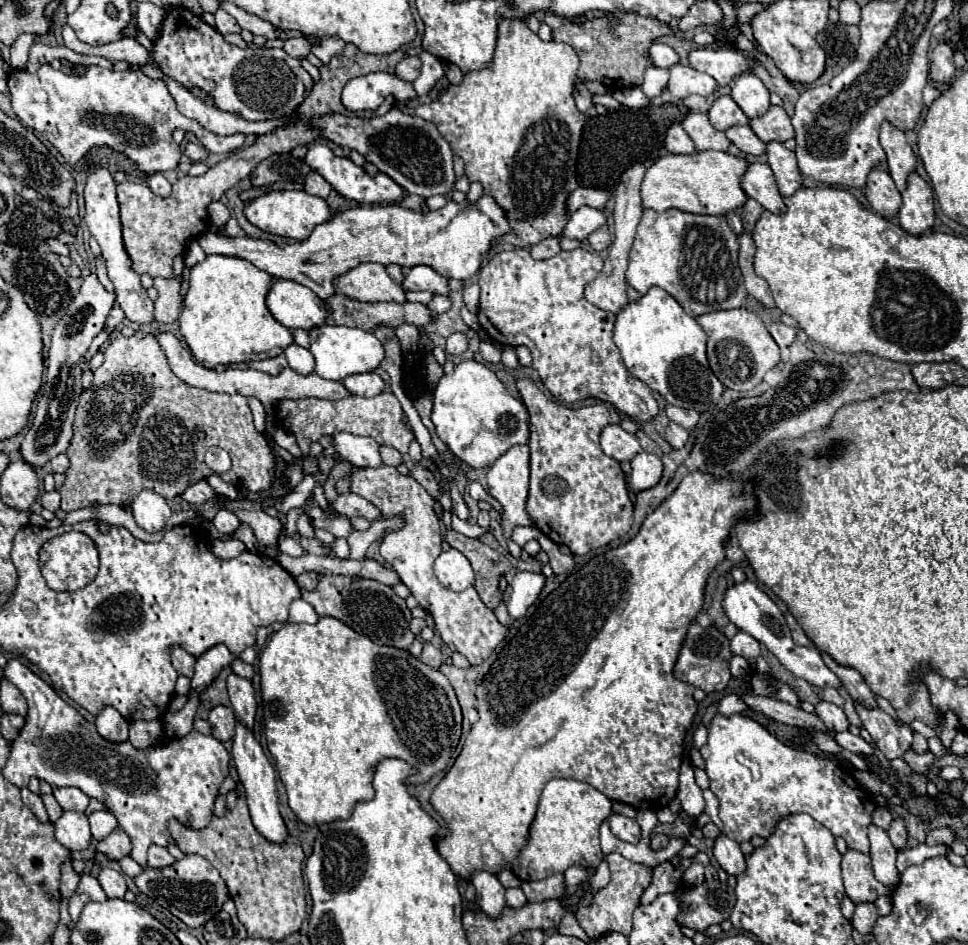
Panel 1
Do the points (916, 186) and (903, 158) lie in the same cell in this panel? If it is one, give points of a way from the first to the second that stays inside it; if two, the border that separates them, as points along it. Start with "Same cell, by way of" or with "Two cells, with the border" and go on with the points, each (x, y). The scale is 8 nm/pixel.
Two cells, with the border (901, 193), (906, 189), (908, 176), (912, 172), (915, 172)

